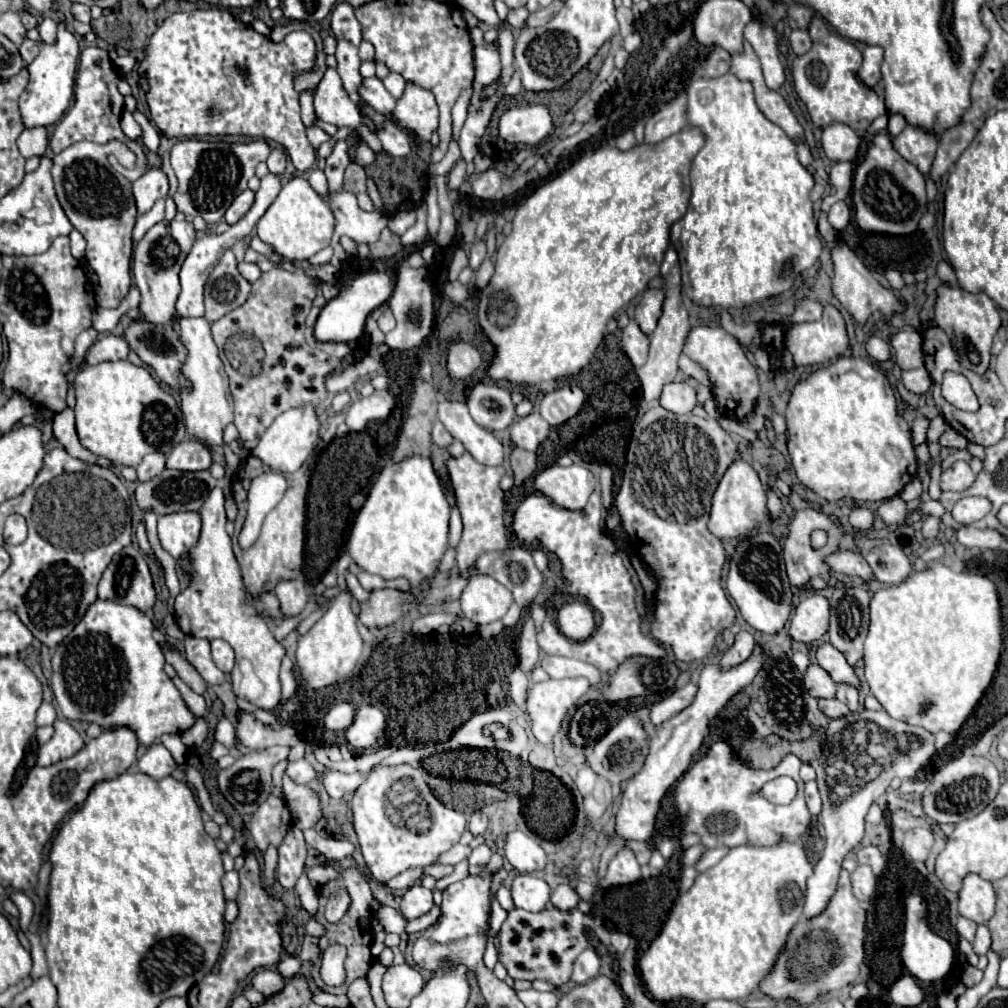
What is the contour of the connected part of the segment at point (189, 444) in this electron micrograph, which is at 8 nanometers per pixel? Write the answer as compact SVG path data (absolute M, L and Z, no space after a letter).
M196 438L182 440L176 444L166 460L168 468L184 470L184 472L196 472L196 470L208 470L212 464L212 454L204 446L204 442Z

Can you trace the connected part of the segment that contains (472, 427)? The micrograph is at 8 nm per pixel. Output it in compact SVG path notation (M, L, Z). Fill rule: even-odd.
M440 402L438 406L438 420L444 424L444 428L458 440L464 444L466 452L478 460L480 464L488 464L488 466L500 466L504 460L504 450L502 444L494 438L492 432L480 428L466 404L462 402Z

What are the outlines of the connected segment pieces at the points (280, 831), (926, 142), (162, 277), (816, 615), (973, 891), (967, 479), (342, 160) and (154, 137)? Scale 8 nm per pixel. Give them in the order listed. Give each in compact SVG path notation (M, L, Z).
M268 796L268 800L252 814L250 834L260 852L266 852L268 846L280 846L284 836L292 826L292 816L282 798Z
M906 126L898 136L892 138L900 156L904 156L910 164L916 164L922 174L930 172L930 164L934 160L934 152L938 146L938 138L920 126Z
M188 220L158 222L150 228L144 238L134 246L132 252L132 276L140 290L140 318L150 324L176 324L176 300L180 294L178 272L196 240L196 230Z
M814 592L800 600L794 608L794 616L790 618L790 636L798 642L810 644L822 640L828 630L828 600Z
M974 872L966 874L962 890L958 894L958 912L976 924L986 924L994 914L994 904L996 892L992 888L992 882L980 878Z
M954 462L948 470L942 472L940 476L940 490L952 490L952 492L962 492L972 486L976 480L976 474L970 470L968 462Z
M350 134L350 136L344 138L344 140L340 140L340 142L334 146L332 154L326 158L324 174L326 174L326 178L328 178L328 188L330 188L330 192L338 192L338 190L342 188L344 172L346 172L348 164L352 162L348 152L350 152L350 148L354 146L354 140L356 140L354 134Z
M138 110L134 112L134 118L136 118L136 122L142 126L144 146L146 146L150 152L158 154L158 148L160 148L160 134L158 134L158 130L156 130L156 128L150 124L150 120L148 120L144 114L140 114Z

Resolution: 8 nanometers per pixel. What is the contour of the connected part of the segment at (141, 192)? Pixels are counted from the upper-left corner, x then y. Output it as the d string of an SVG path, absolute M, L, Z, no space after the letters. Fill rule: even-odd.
M148 168L142 178L132 184L132 194L136 198L138 214L146 214L158 198L164 198L168 192L168 178L160 168Z

